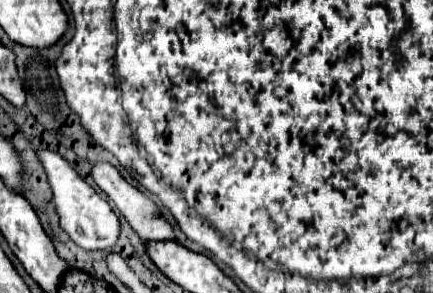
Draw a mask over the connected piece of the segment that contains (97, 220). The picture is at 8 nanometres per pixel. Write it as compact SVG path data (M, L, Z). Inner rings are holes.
M37 150L37 158L47 174L47 180L53 190L53 206L59 214L61 228L69 234L69 238L85 248L85 250L105 250L115 244L119 236L119 218L111 210L111 206L69 166L69 162L51 150Z

